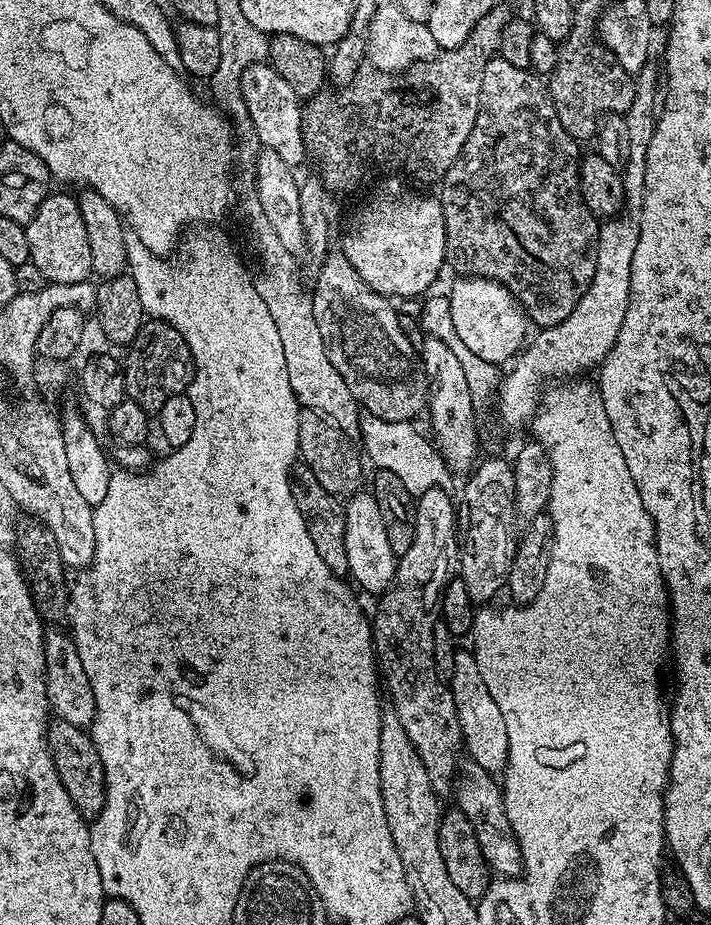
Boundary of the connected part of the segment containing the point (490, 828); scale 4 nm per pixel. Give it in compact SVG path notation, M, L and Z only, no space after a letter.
M471 762L465 763L459 769L454 781L455 796L455 807L460 809L474 828L474 838L478 838L478 846L489 869L500 878L519 877L524 870L524 859L514 830L506 818L504 790L498 783L497 777L493 773L482 770L482 766Z

